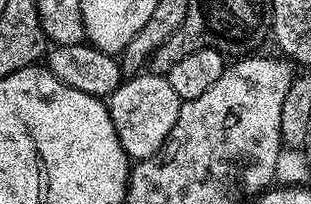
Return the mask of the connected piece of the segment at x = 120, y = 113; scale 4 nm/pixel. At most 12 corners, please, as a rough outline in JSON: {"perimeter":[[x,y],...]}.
{"perimeter":[[166,76],[124,79],[109,97],[132,161],[163,149],[179,95]]}

